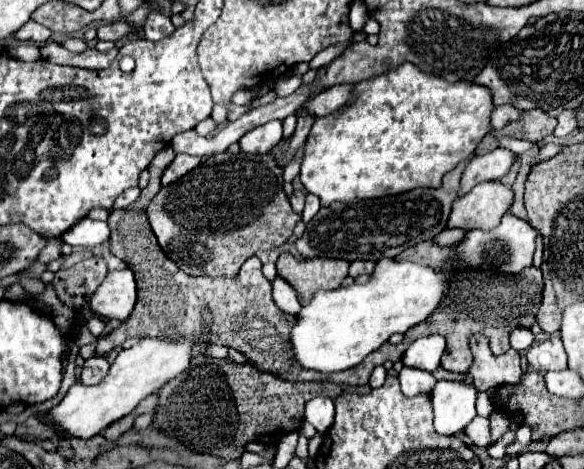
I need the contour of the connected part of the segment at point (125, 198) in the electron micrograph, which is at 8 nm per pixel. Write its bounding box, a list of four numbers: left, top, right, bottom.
[114,187,140,209]

